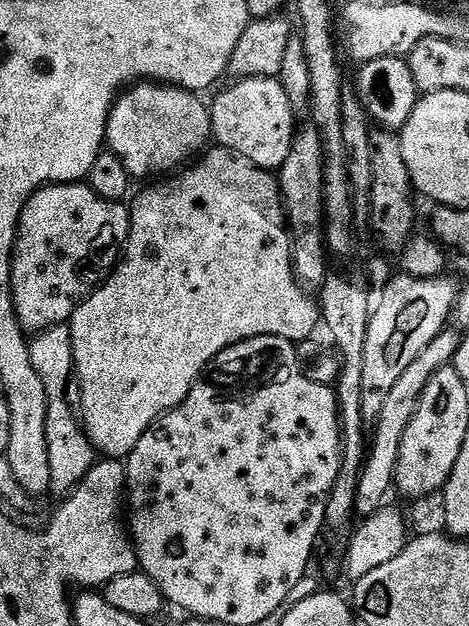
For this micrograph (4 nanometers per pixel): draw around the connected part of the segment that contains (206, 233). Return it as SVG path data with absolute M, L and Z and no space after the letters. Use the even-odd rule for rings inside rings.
M212 146L209 147L207 151L199 157L199 159L195 162L189 163L183 170L177 171L175 174L169 175L167 178L161 179L159 182L153 184L156 184L153 188L146 189L136 201L134 201L135 199L131 201L130 211L132 213L132 221L130 222L130 230L128 231L128 243L124 246L122 259L117 263L112 275L109 276L108 279L92 293L92 295L87 296L87 298L82 301L70 321L70 327L72 329L72 367L74 369L74 384L75 387L76 384L80 387L80 404L78 400L78 415L80 423L85 434L88 436L88 441L92 443L92 447L96 449L97 453L99 453L101 457L119 461L123 461L132 453L134 446L138 446L138 438L142 438L142 434L146 434L146 430L153 424L153 422L155 422L155 420L165 416L171 408L176 408L183 402L183 400L185 400L186 397L188 397L190 390L194 386L194 382L198 377L200 377L204 367L218 354L222 354L224 350L243 342L243 340L254 339L259 336L281 336L282 338L293 342L300 342L300 340L306 339L307 336L315 330L316 324L318 328L318 325L321 323L320 309L317 301L313 299L313 297L311 300L311 298L307 296L309 293L306 291L305 285L301 284L300 281L296 279L296 271L292 269L292 237L288 230L284 202L280 199L280 185L277 177L273 175L269 169L254 166L248 160L243 160L241 156L236 155L235 152L228 151L226 148Z

